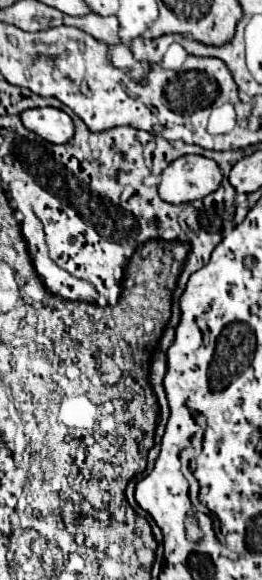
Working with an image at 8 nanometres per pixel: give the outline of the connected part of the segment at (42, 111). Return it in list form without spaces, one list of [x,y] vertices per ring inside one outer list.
[[[36,107],[36,109],[26,109],[20,115],[22,123],[26,129],[34,131],[42,139],[62,145],[68,143],[74,137],[74,123],[72,119],[54,107]]]

